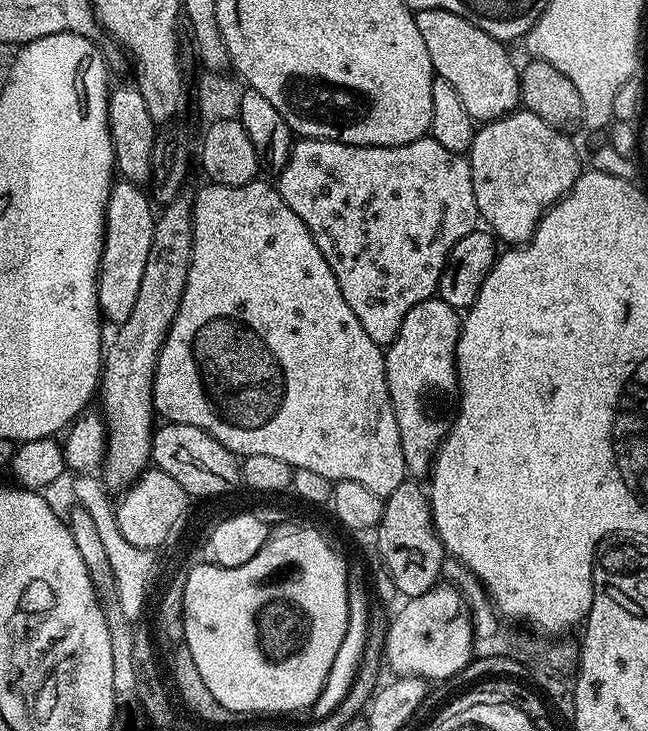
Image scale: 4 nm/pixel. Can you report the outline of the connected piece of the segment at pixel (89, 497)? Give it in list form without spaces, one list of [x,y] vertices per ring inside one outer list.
[[[78,474],[72,479],[74,480],[70,486],[70,490],[75,498],[73,501],[88,510],[93,523],[95,523],[99,539],[103,543],[108,562],[110,562],[114,578],[115,599],[118,599],[122,612],[124,612],[129,620],[133,622],[137,621],[137,617],[141,614],[146,604],[150,588],[149,580],[144,578],[144,560],[152,556],[151,549],[133,546],[130,542],[126,541],[126,538],[123,538],[122,532],[118,528],[112,498],[109,498],[109,491],[101,477],[93,474]]]

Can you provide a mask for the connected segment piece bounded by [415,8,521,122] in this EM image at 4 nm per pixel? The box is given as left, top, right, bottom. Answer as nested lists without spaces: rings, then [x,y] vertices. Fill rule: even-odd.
[[[422,10],[415,13],[418,22],[418,30],[422,34],[422,42],[426,42],[426,54],[430,54],[433,73],[439,79],[450,82],[454,86],[458,98],[462,98],[462,106],[472,115],[477,122],[487,122],[497,120],[503,116],[517,111],[521,107],[520,103],[520,74],[518,64],[508,57],[508,52],[503,43],[494,39],[486,30],[478,30],[466,18],[458,14],[450,14],[450,10]]]

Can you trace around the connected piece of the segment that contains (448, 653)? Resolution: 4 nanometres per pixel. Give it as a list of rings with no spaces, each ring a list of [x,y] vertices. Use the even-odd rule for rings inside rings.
[[[437,586],[426,594],[405,599],[395,609],[388,626],[388,637],[384,647],[384,658],[387,667],[393,668],[397,677],[418,676],[425,682],[448,680],[458,674],[467,664],[472,663],[472,640],[474,641],[474,617],[469,611],[467,602],[457,588]]]

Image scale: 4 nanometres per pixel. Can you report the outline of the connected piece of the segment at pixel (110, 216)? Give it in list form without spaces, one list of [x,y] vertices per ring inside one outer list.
[[[120,178],[113,183],[104,215],[104,249],[100,259],[100,277],[96,280],[100,314],[112,326],[119,326],[130,318],[134,301],[138,299],[138,285],[146,270],[150,242],[154,242],[157,213],[152,212],[153,201],[141,185]]]

